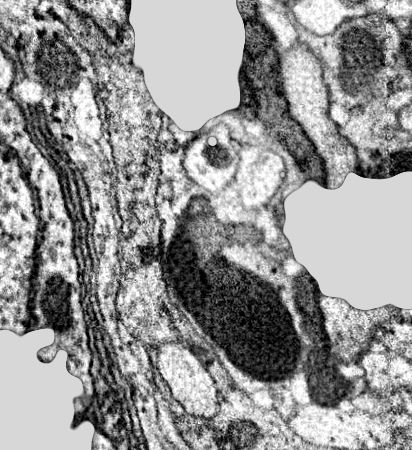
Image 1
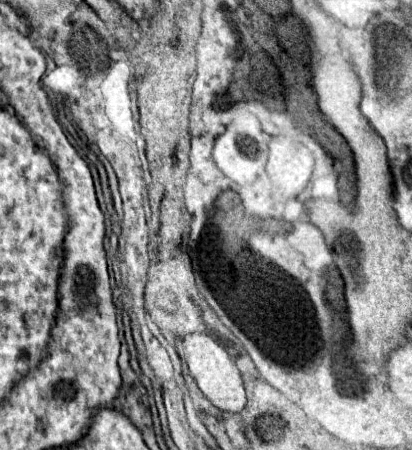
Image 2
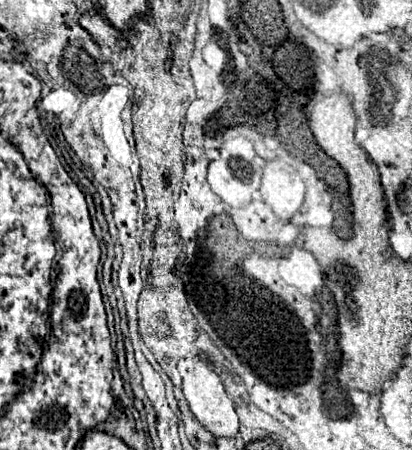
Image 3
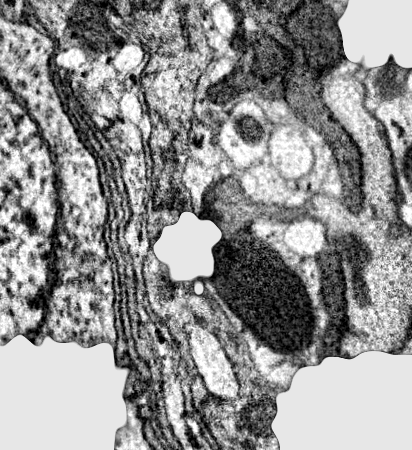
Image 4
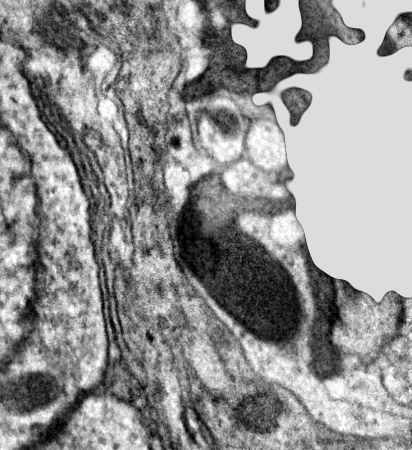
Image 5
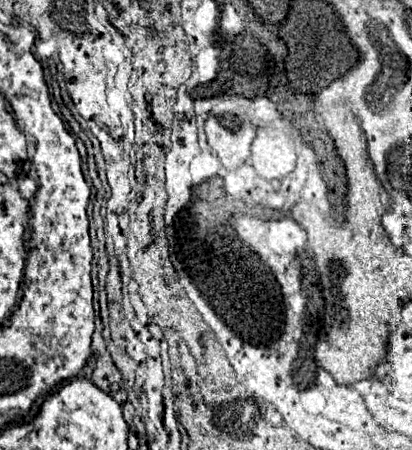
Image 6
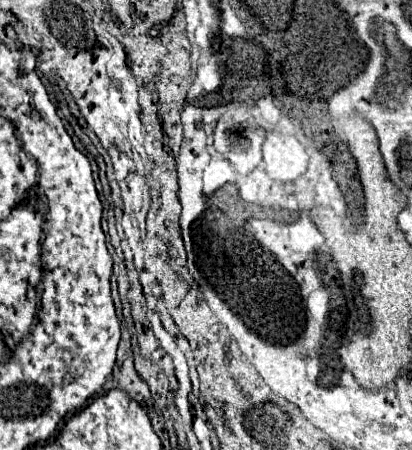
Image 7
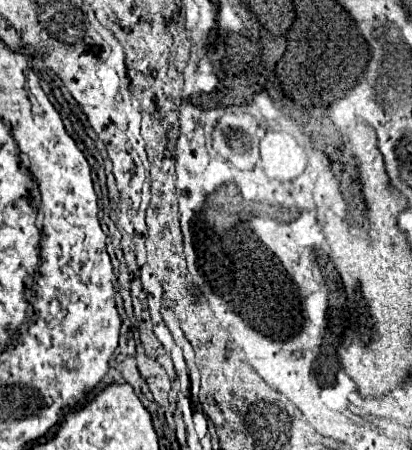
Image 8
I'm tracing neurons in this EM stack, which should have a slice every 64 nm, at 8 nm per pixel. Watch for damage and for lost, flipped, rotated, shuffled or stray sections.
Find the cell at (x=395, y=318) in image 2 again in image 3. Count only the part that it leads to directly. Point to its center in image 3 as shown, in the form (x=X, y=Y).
(x=376, y=296)

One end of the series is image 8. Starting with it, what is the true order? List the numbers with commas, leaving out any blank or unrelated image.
8, 7, 6, 5, 4, 3, 2, 1

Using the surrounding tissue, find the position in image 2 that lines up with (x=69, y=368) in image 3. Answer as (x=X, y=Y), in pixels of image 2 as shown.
(x=76, y=343)

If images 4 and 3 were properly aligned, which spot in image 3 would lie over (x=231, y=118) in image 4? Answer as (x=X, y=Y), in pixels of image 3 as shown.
(x=221, y=153)

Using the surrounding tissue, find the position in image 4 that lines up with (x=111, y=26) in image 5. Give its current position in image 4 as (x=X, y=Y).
(x=139, y=22)

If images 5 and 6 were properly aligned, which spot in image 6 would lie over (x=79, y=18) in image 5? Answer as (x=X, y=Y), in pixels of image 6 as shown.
(x=97, y=8)

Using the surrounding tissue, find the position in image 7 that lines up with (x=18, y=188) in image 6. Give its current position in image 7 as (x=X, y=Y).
(x=33, y=209)

